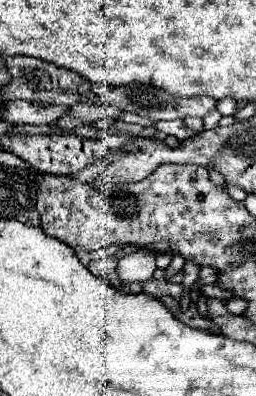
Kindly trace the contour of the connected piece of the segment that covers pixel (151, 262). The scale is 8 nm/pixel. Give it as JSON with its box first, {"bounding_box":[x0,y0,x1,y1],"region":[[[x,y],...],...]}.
{"bounding_box":[117,249,155,281],"region":[[[137,249],[129,255],[123,255],[117,263],[117,275],[121,281],[147,281],[153,277],[155,271],[155,255],[145,251],[145,249]]]}

